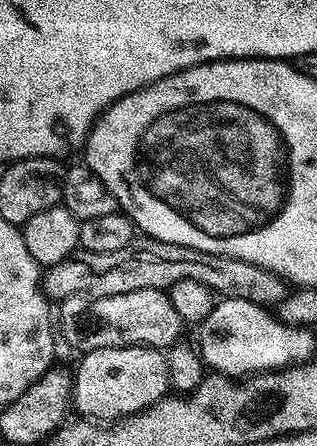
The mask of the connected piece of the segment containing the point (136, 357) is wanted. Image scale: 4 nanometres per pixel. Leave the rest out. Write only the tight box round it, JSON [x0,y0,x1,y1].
[73,345,168,423]

